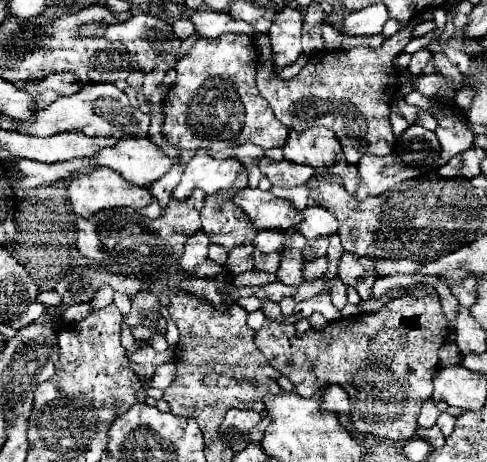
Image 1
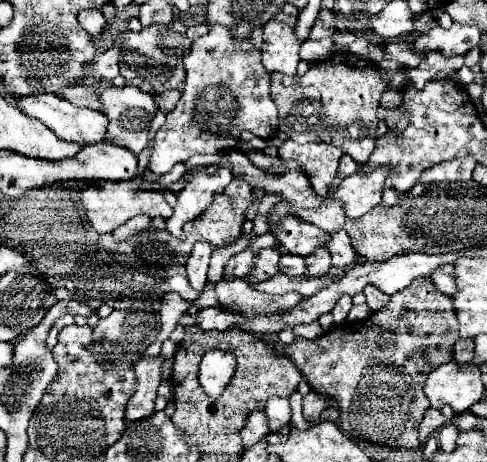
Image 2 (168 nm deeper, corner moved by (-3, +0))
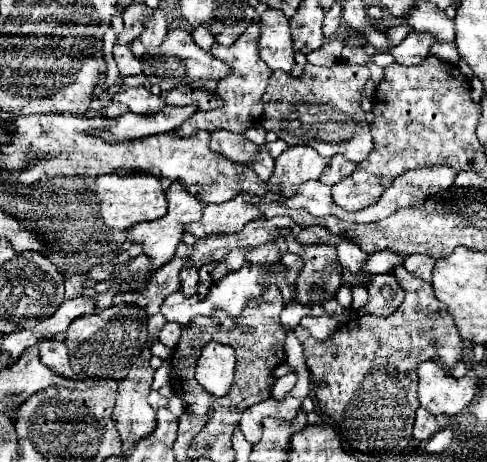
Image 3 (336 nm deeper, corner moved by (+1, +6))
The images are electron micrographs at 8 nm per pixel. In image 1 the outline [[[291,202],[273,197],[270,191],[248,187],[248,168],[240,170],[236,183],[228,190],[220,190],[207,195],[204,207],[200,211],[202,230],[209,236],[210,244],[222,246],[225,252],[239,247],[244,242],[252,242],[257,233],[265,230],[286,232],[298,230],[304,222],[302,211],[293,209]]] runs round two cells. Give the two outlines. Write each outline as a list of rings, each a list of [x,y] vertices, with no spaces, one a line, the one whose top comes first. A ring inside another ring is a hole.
[[[247,166],[240,170],[240,176],[236,179],[236,183],[228,190],[220,190],[212,195],[207,195],[204,207],[200,211],[202,222],[202,230],[209,236],[210,244],[222,246],[225,252],[231,251],[234,247],[239,247],[244,242],[252,242],[258,231],[250,222],[250,216],[241,210],[234,203],[234,196],[238,195],[240,190],[246,189],[248,186],[248,168]]]
[[[248,187],[234,196],[234,203],[250,216],[250,222],[258,232],[298,230],[304,222],[302,211],[293,209],[291,202],[273,197],[270,191]]]

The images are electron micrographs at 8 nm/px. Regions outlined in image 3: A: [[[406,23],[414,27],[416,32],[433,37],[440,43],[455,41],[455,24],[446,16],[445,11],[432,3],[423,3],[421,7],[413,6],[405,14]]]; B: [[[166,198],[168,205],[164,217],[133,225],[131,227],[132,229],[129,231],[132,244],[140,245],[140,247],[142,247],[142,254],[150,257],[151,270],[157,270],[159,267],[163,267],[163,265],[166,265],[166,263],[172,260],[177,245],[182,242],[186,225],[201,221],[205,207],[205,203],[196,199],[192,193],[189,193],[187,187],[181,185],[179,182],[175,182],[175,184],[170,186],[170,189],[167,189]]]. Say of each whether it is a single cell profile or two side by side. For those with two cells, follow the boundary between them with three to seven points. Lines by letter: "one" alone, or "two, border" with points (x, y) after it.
A: one
B: one

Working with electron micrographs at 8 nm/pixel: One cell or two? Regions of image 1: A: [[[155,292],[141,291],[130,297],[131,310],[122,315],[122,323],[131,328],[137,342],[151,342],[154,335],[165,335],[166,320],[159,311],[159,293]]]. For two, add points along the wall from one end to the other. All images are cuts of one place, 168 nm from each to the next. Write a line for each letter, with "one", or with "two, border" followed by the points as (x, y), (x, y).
A: one

